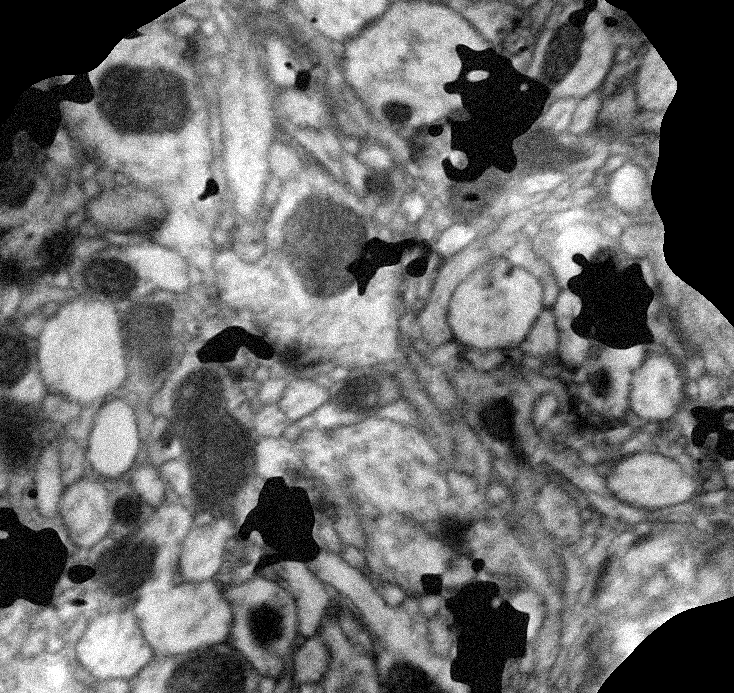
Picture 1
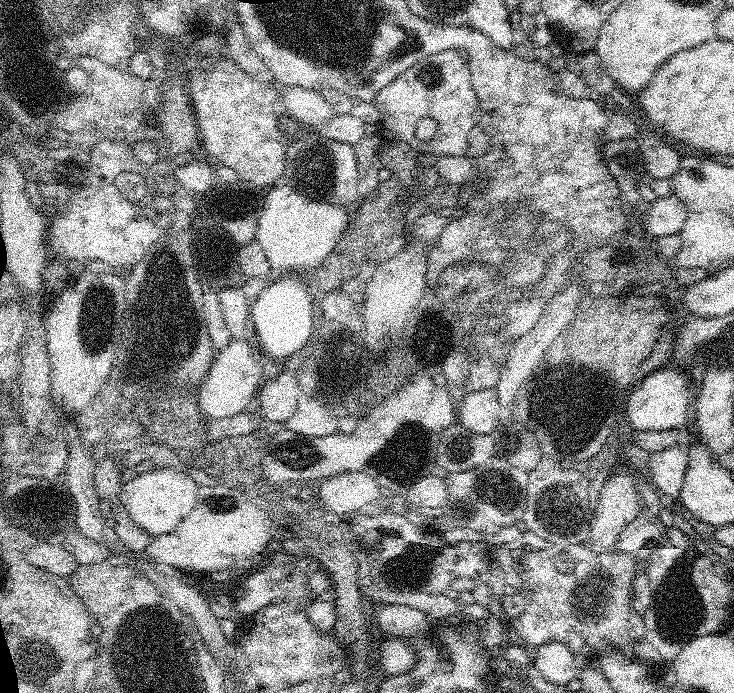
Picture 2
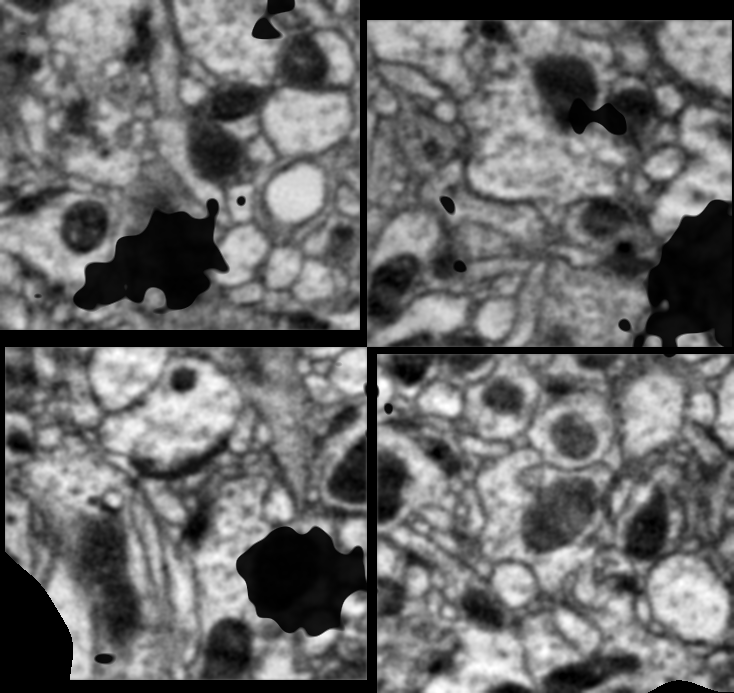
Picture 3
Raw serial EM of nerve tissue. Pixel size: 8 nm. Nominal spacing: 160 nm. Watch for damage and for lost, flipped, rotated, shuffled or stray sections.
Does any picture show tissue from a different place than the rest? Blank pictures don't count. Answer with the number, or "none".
none

